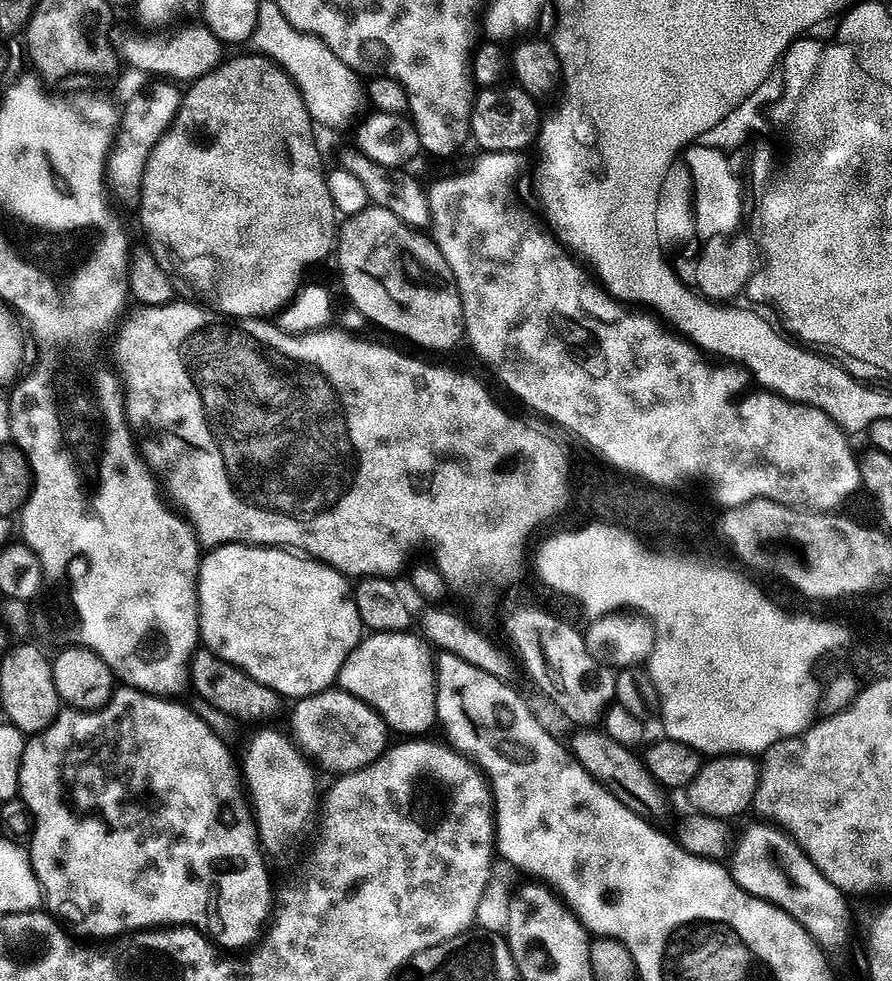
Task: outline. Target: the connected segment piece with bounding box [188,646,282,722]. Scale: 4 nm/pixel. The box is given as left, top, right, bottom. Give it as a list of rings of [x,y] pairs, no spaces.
[[[203,646],[197,647],[192,653],[188,666],[188,679],[191,691],[196,691],[195,695],[199,699],[210,702],[210,706],[222,710],[222,714],[230,714],[233,722],[240,722],[240,720],[272,722],[280,712],[282,697],[274,690],[270,690],[270,686],[262,686],[262,682],[250,678],[250,674],[218,658],[218,654]]]

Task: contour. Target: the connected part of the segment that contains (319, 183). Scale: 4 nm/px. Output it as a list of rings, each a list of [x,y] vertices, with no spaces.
[[[251,55],[236,56],[233,60],[225,59],[183,89],[180,109],[174,122],[168,127],[166,134],[162,134],[146,162],[138,201],[140,224],[144,227],[145,234],[157,244],[155,247],[161,253],[168,252],[169,258],[176,263],[177,270],[205,296],[203,299],[215,311],[233,318],[268,318],[287,307],[302,287],[304,271],[311,264],[316,264],[327,256],[329,259],[333,255],[338,235],[338,213],[327,190],[326,167],[324,168],[323,162],[320,161],[320,148],[316,145],[315,134],[312,133],[314,121],[306,110],[306,102],[302,102],[298,86],[294,86],[292,79],[275,62],[266,56]]]

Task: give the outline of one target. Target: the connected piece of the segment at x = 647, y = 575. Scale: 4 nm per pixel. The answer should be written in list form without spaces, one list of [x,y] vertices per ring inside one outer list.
[[[585,523],[573,532],[556,532],[553,536],[546,537],[536,552],[536,572],[540,575],[540,580],[545,584],[546,589],[554,592],[560,588],[564,589],[564,592],[571,592],[572,596],[582,600],[584,606],[591,608],[591,611],[598,612],[601,609],[611,608],[612,605],[629,603],[639,604],[640,608],[647,609],[652,614],[659,635],[653,638],[653,648],[646,659],[646,671],[648,677],[652,679],[654,696],[658,704],[660,700],[660,720],[664,723],[663,735],[667,739],[677,740],[690,746],[695,752],[713,757],[725,754],[760,754],[774,742],[804,732],[809,724],[813,723],[818,709],[820,684],[819,682],[817,684],[814,678],[814,664],[836,644],[831,632],[833,625],[824,618],[815,618],[808,614],[800,616],[788,612],[768,598],[743,571],[731,572],[728,568],[719,568],[716,564],[707,564],[704,560],[683,556],[680,553],[683,551],[680,550],[659,552],[658,549],[650,548],[644,543],[646,542],[643,539],[634,538],[611,526],[590,526]]]

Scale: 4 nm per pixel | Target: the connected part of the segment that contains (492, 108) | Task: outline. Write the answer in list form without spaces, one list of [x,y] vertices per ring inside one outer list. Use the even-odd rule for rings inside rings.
[[[518,86],[504,87],[480,88],[472,101],[470,140],[484,152],[520,152],[537,139],[540,130],[542,115],[538,101]]]

